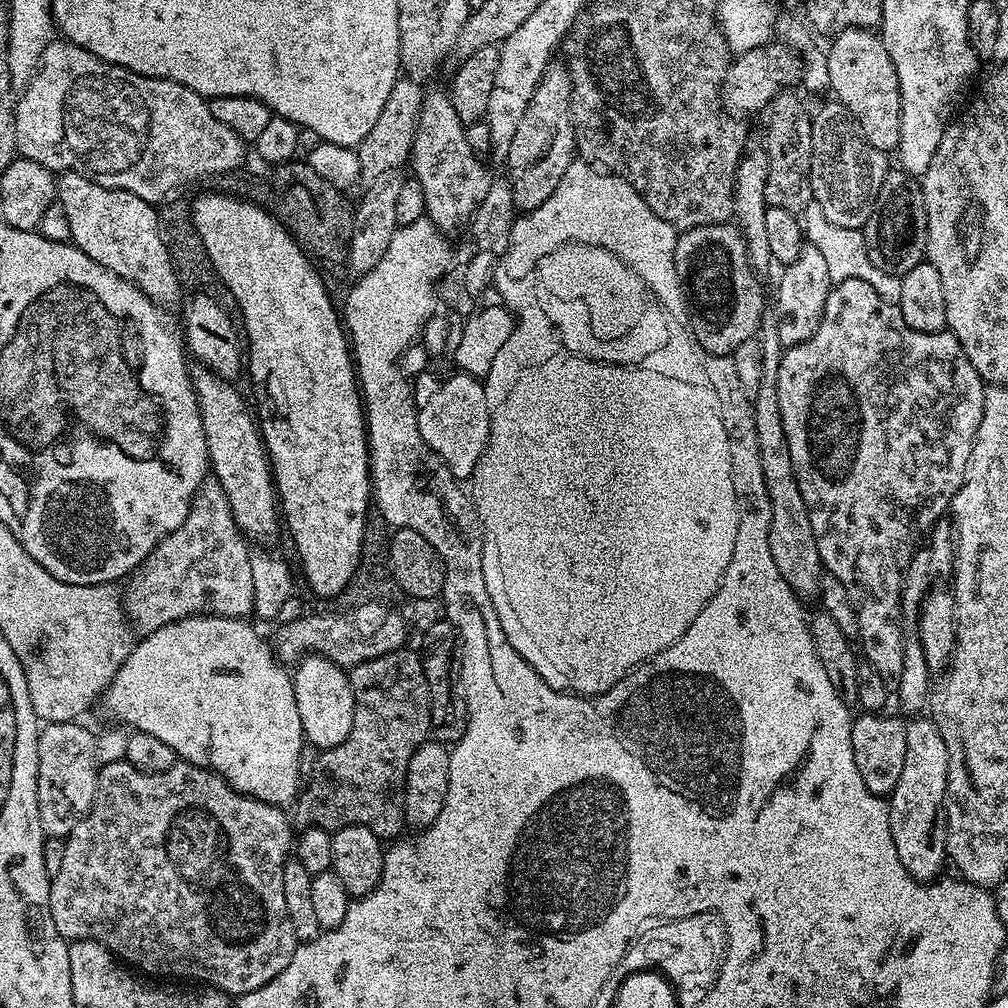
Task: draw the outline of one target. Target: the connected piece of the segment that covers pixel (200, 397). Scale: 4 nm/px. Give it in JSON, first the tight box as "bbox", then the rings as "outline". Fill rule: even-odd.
{"bbox":[190,366,282,541],"outline":[[[196,366],[190,372],[192,389],[196,391],[196,401],[200,407],[202,430],[206,434],[208,447],[208,462],[210,472],[214,479],[220,483],[222,490],[226,490],[226,502],[230,502],[230,510],[234,514],[234,522],[249,541],[272,540],[276,531],[281,531],[282,520],[278,515],[278,497],[276,485],[272,478],[272,470],[264,441],[260,435],[257,421],[248,413],[248,404],[240,397],[240,392],[235,383],[215,376],[209,368]]]}

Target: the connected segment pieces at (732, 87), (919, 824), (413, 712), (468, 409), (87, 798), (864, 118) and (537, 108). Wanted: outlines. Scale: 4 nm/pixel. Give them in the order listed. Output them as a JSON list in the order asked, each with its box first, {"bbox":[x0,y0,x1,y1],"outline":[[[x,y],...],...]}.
[{"bbox":[720,40,802,120],"outline":[[[774,40],[762,47],[739,53],[728,66],[720,85],[721,105],[727,115],[744,120],[747,114],[760,113],[771,104],[779,91],[793,87],[802,74],[799,55],[781,41]]]},{"bbox":[886,718,948,882],"outline":[[[912,718],[906,724],[906,759],[898,786],[887,797],[886,807],[890,818],[888,835],[902,858],[902,866],[913,880],[931,882],[946,868],[946,797],[948,795],[948,751],[938,726],[931,718]]]},{"bbox":[294,646,432,842],"outline":[[[405,646],[396,652],[370,658],[370,662],[362,662],[347,673],[350,690],[354,694],[354,726],[343,742],[333,748],[323,749],[313,762],[294,801],[294,824],[297,829],[335,830],[357,824],[366,826],[384,842],[397,839],[403,833],[401,831],[405,831],[406,766],[410,766],[414,750],[418,750],[418,746],[429,739],[432,731],[430,690],[426,686],[424,661],[419,651],[411,652],[410,648]]]},{"bbox":[416,372,489,480],"outline":[[[456,372],[417,409],[416,425],[422,440],[442,458],[459,480],[469,479],[489,438],[489,407],[483,383],[468,373]]]},{"bbox":[38,720,98,838],"outline":[[[67,720],[57,724],[44,724],[38,738],[38,814],[42,830],[48,838],[66,838],[78,822],[92,808],[96,793],[98,765],[93,729],[83,728],[83,723]]]},{"bbox":[826,28,902,154],"outline":[[[846,28],[837,31],[827,45],[826,55],[830,70],[830,89],[836,92],[835,99],[844,104],[855,118],[862,130],[866,142],[885,154],[896,152],[902,134],[902,98],[898,86],[898,74],[894,70],[894,62],[890,62],[890,54],[886,54],[886,46],[875,31],[867,28]]]},{"bbox":[506,62,576,213],"outline":[[[556,62],[545,70],[544,76],[530,98],[526,114],[514,133],[514,142],[506,157],[506,179],[513,190],[513,206],[517,213],[538,210],[562,182],[562,174],[572,164],[576,151],[576,126],[572,122],[572,78],[563,63]]]}]

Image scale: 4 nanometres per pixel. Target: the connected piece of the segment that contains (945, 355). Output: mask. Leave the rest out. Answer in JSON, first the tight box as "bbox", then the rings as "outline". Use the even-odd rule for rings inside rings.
{"bbox":[776,278,986,690],"outline":[[[847,278],[837,283],[826,298],[826,310],[822,314],[822,322],[818,322],[818,330],[814,330],[814,334],[806,342],[785,347],[780,357],[776,383],[778,410],[782,410],[782,430],[786,430],[790,462],[794,462],[794,474],[798,490],[802,490],[802,502],[806,502],[806,510],[810,514],[814,542],[818,542],[818,554],[824,563],[825,573],[838,578],[838,582],[846,586],[846,594],[850,594],[854,614],[858,614],[858,648],[863,659],[870,666],[874,666],[878,674],[882,674],[882,682],[886,682],[890,690],[895,690],[898,682],[902,682],[902,661],[906,658],[906,621],[900,606],[904,574],[908,571],[908,564],[915,556],[922,537],[949,511],[952,496],[966,478],[970,450],[978,434],[978,422],[982,422],[985,387],[986,381],[978,374],[978,370],[974,370],[974,366],[970,366],[970,358],[966,358],[953,332],[919,332],[906,326],[906,318],[902,318],[899,304],[886,302],[882,295],[874,290],[874,286],[870,286],[869,282],[862,281],[861,278]]]}

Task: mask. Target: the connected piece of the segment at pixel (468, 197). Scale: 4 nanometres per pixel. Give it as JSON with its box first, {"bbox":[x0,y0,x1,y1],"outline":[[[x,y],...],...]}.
{"bbox":[410,91,494,234],"outline":[[[429,91],[425,95],[416,123],[410,167],[416,171],[414,179],[422,186],[422,194],[426,194],[428,219],[445,234],[453,234],[469,223],[494,181],[485,161],[466,146],[465,127],[458,114],[454,114],[452,99],[447,94]]]}

